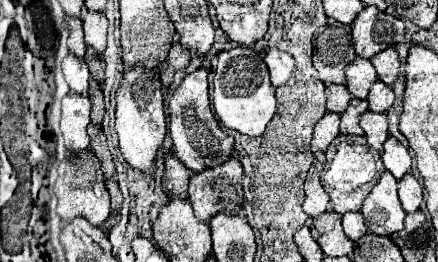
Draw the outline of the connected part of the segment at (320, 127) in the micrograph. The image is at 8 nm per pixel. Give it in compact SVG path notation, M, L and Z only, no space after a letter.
M326 112L326 116L320 122L316 122L314 136L312 136L312 150L318 154L316 160L324 162L324 152L328 144L340 134L338 124L340 124L340 114L336 112Z

